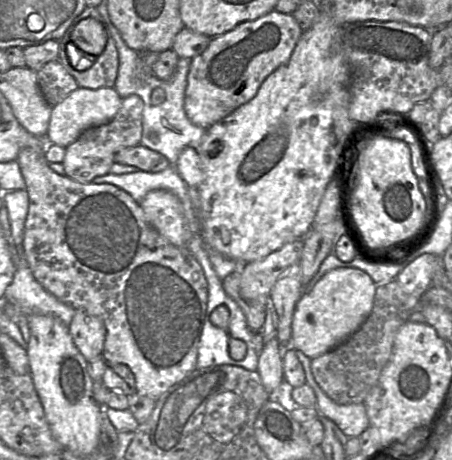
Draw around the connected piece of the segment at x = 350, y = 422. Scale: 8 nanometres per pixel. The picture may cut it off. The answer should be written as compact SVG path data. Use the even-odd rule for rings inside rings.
M296 350L296 355L303 366L306 384L315 393L318 413L333 421L347 437L359 437L370 426L364 404L339 405L335 403L315 381L310 366L311 359L299 350Z

